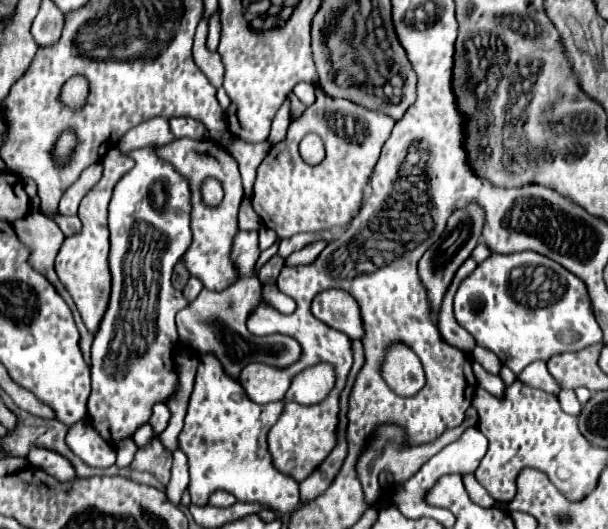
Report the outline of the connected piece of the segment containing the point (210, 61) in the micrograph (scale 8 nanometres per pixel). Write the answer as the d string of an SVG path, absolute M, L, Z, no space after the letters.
M202 19L196 27L196 35L194 35L194 63L198 65L198 69L208 77L208 81L214 87L222 87L222 77L224 77L224 67L220 61L220 55L210 51L206 47L206 19Z

